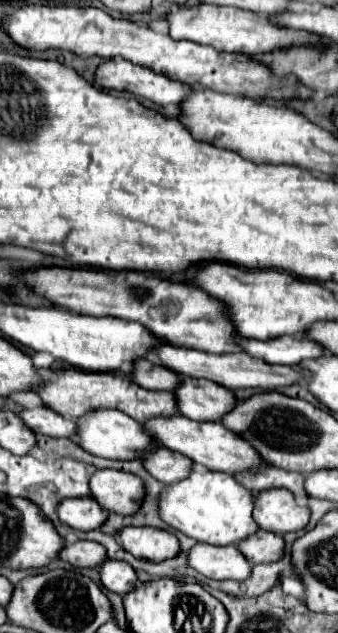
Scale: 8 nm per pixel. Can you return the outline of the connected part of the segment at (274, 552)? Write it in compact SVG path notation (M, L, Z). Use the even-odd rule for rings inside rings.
M255 531L255 535L249 535L247 539L237 543L237 549L243 553L243 557L249 563L269 563L277 561L283 555L283 537L269 531Z

